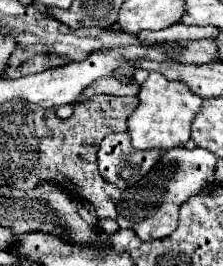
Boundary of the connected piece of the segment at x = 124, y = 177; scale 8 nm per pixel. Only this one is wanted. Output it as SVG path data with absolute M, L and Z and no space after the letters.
M121 132L103 138L97 152L97 166L109 184L125 190L127 186L139 182L139 178L143 178L143 174L147 174L147 170L151 170L159 158L159 150L131 150L127 134Z

